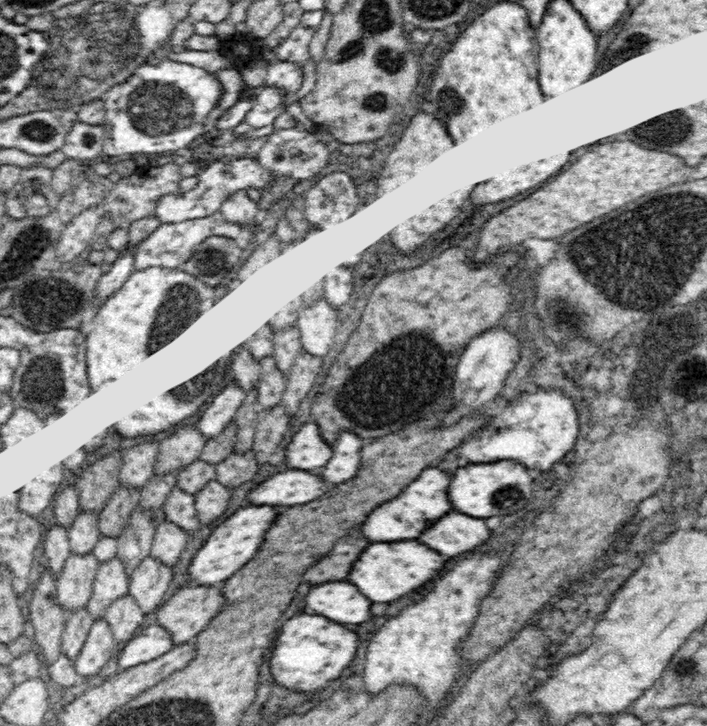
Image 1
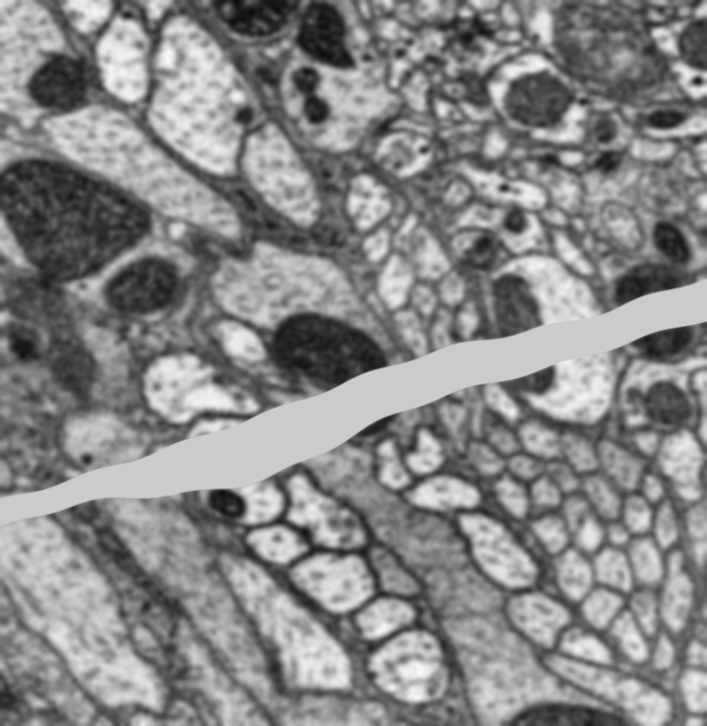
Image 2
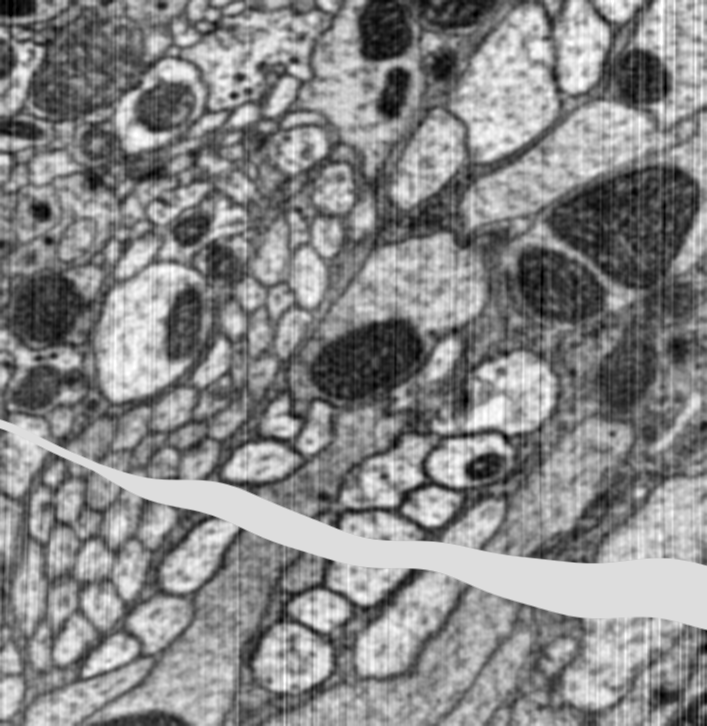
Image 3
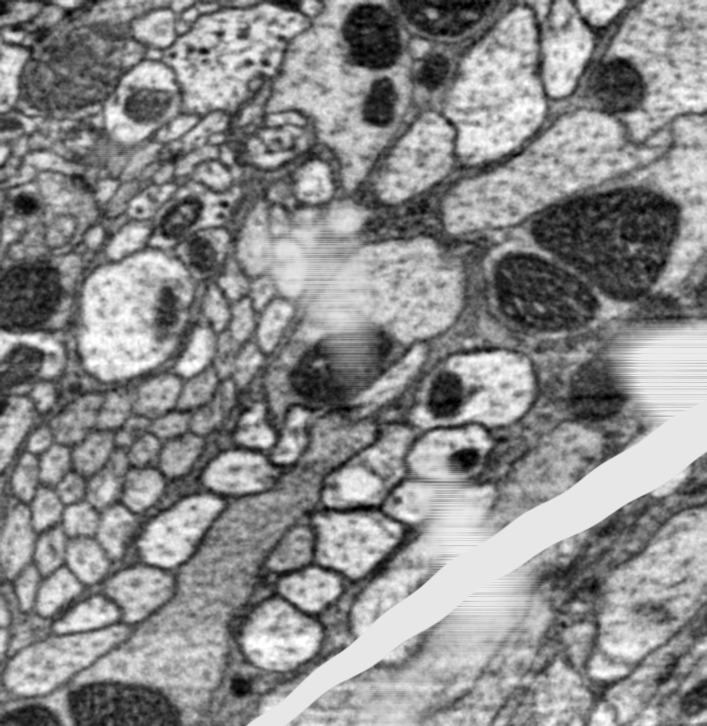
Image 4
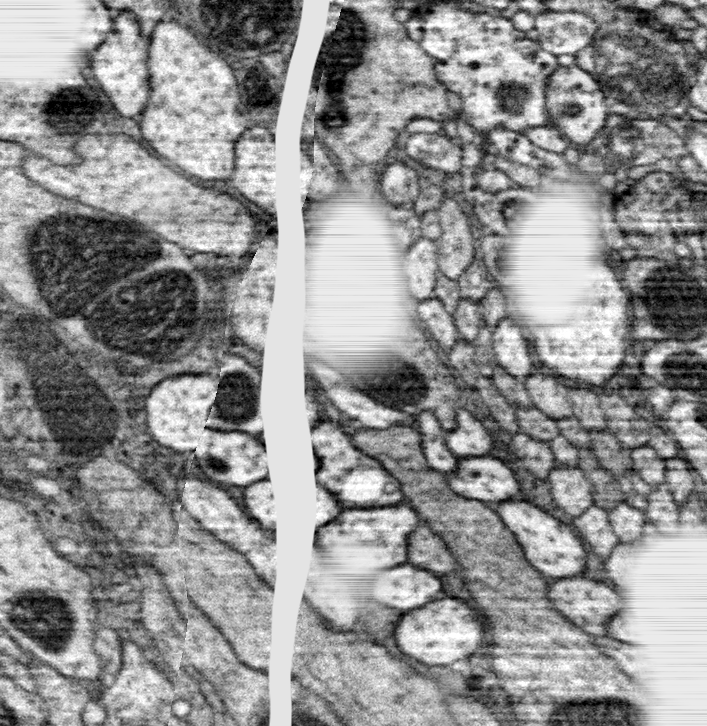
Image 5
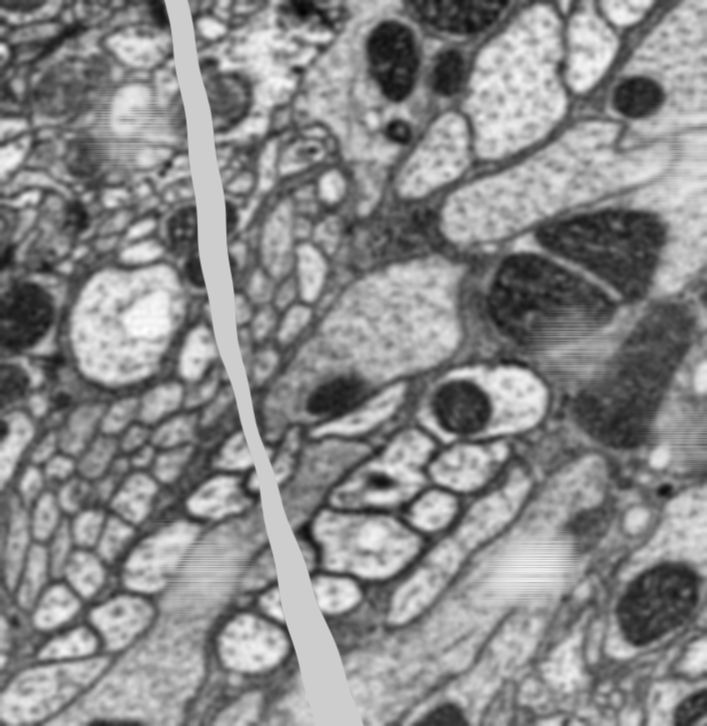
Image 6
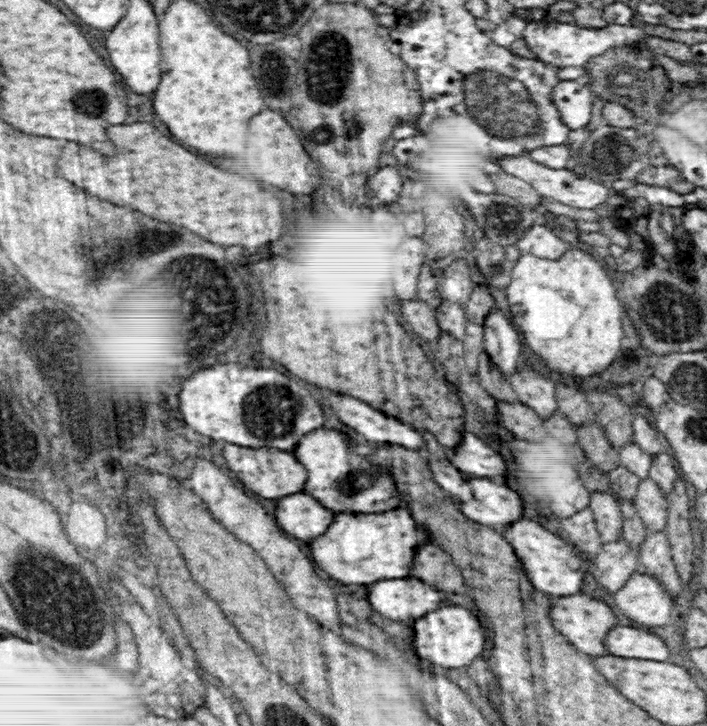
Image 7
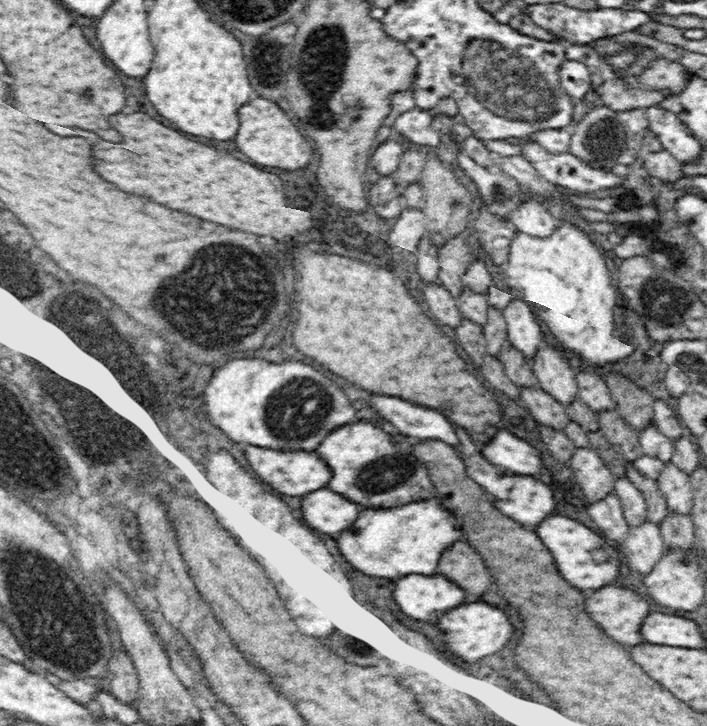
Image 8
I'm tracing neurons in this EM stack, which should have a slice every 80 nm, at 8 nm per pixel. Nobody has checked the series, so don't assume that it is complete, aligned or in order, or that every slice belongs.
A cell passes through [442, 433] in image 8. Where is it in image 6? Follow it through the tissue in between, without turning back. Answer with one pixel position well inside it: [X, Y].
[366, 417]

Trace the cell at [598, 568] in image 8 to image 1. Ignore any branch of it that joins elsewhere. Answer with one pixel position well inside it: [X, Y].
[230, 546]

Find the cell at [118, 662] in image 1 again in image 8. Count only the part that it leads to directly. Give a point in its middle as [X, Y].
[658, 629]

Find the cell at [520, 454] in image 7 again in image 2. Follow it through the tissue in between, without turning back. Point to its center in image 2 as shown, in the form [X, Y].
[513, 496]

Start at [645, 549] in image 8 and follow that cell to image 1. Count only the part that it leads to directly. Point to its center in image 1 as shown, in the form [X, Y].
[124, 618]

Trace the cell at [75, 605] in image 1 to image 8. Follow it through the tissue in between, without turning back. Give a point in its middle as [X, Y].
[676, 486]

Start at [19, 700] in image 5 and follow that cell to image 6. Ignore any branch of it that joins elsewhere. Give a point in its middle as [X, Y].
[683, 707]

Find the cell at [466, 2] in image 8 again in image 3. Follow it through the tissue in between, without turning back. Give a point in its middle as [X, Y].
[234, 58]

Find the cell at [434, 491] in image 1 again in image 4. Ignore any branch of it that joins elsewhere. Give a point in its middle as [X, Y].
[367, 479]

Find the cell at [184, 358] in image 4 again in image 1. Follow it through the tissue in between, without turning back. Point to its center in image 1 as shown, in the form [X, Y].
[219, 414]

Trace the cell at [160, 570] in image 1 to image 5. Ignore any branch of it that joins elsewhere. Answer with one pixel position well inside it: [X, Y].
[594, 528]

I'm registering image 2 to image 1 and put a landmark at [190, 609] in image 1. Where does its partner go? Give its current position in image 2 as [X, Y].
[528, 612]

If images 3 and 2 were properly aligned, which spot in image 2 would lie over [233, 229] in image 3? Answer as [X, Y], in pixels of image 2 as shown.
[469, 220]

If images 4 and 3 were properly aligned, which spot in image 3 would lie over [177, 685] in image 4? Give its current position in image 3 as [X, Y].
[184, 715]

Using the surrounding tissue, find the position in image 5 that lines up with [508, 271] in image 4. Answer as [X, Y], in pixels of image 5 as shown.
[175, 292]

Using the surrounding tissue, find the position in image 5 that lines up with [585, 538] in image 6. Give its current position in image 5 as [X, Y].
[117, 552]

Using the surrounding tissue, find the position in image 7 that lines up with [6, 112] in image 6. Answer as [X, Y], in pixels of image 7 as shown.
[693, 110]

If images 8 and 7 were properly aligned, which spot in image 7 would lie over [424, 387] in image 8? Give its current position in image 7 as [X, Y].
[401, 397]

